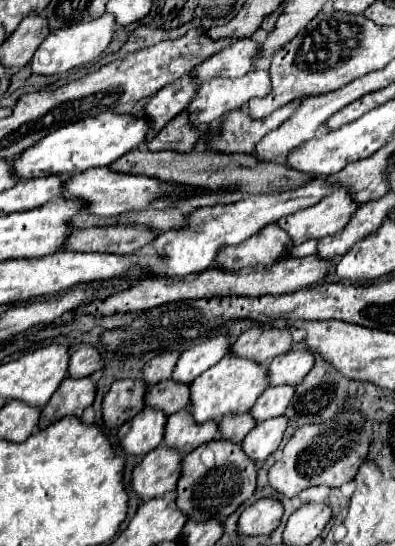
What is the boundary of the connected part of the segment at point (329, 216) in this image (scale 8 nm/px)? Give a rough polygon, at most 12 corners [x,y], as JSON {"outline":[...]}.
{"outline":[[344,188],[282,216],[298,246],[346,228],[360,204]]}

